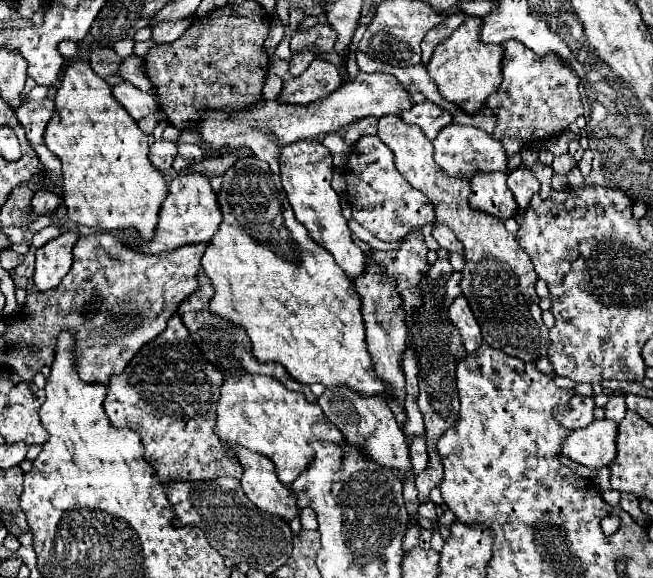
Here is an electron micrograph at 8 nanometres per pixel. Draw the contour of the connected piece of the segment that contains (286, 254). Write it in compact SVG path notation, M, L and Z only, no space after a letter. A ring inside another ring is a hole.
M258 157L240 159L224 173L224 189L218 193L218 201L224 221L202 257L202 267L214 285L210 311L242 325L250 337L252 355L258 361L280 363L298 383L348 387L360 397L378 395L390 401L390 395L386 393L388 387L378 379L366 347L362 297L334 259L330 259L330 253L322 251L322 247L318 247L318 243L314 243L310 235L306 235L306 229L294 219L294 211L282 191L280 175L274 175L268 163Z

